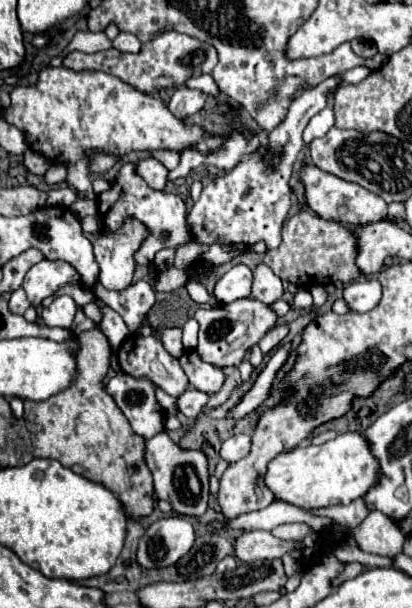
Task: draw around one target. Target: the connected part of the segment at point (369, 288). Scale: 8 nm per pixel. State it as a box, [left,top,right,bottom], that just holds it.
[344,280,382,312]

